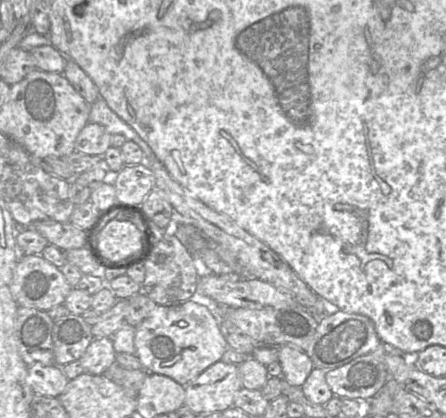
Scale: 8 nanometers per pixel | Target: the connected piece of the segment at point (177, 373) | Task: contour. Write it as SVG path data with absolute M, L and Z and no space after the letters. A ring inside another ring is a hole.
M193 300L171 306L158 305L135 328L136 355L143 369L168 376L182 386L186 386L208 367L220 361L228 348L219 327L219 318L208 306Z

